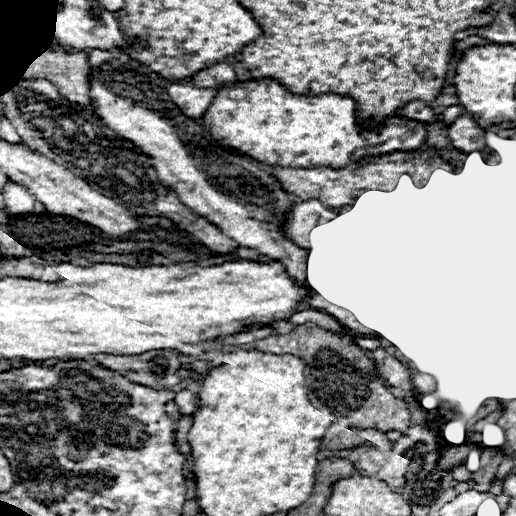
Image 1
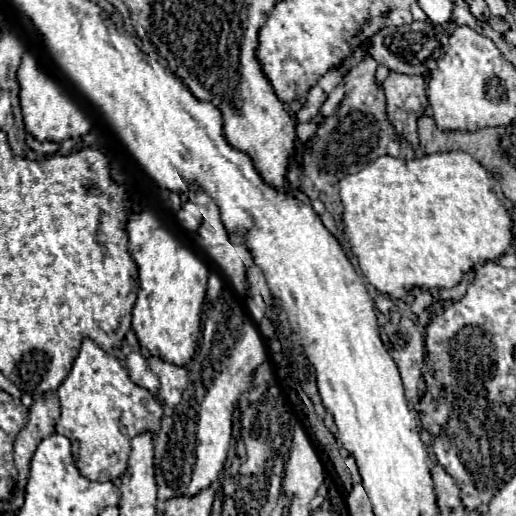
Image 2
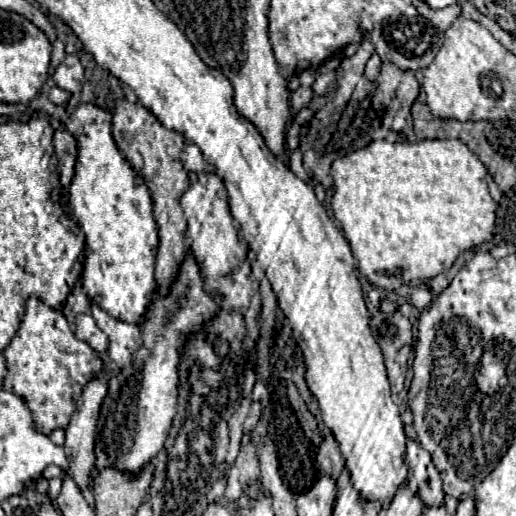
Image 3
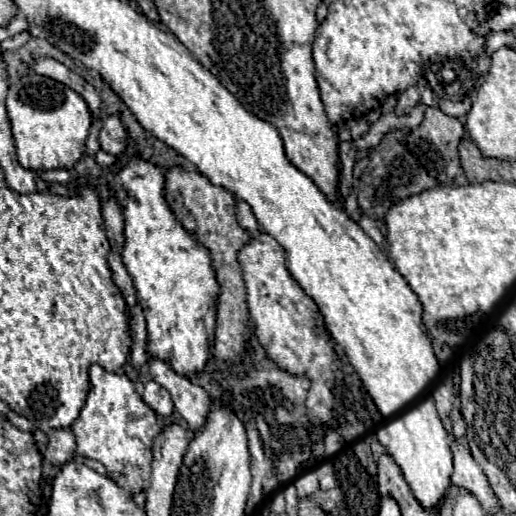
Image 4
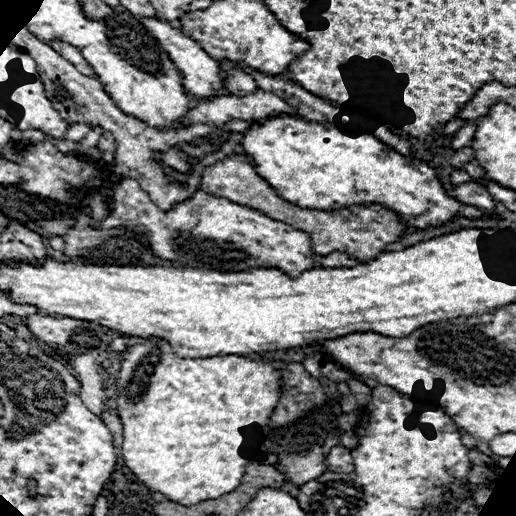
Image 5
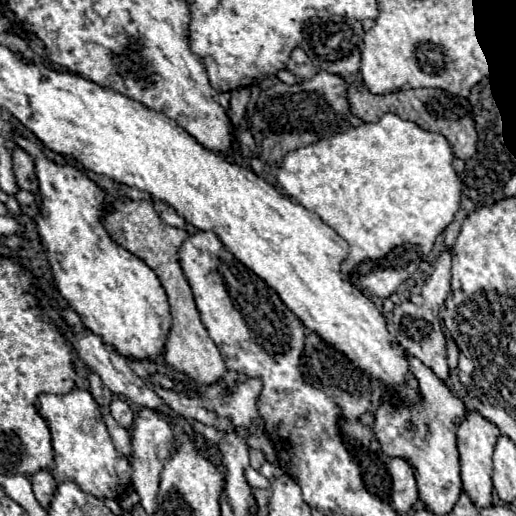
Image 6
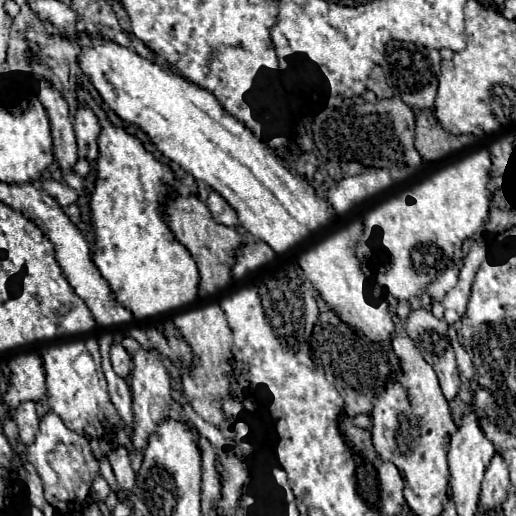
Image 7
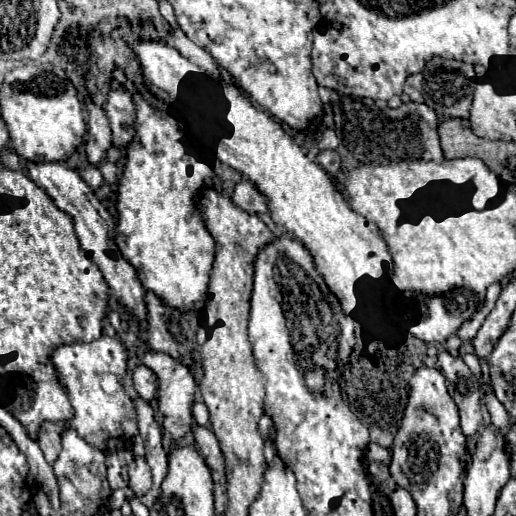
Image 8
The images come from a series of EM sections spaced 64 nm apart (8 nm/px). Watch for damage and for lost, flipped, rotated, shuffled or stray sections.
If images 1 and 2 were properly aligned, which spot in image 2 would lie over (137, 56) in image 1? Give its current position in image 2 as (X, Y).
(153, 450)

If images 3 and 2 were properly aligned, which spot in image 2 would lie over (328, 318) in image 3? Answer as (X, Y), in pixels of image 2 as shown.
(341, 335)

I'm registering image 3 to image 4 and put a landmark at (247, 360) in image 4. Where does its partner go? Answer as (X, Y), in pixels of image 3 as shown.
(184, 304)

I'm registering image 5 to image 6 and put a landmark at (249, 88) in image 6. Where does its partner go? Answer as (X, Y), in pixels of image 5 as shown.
(362, 409)

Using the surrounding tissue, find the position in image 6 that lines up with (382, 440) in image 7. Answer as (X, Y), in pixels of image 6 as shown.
(388, 436)

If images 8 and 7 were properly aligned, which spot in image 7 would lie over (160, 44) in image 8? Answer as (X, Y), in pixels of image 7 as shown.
(123, 55)

